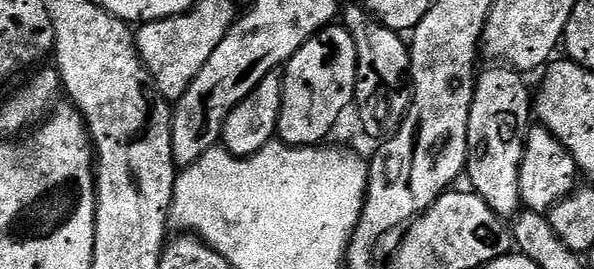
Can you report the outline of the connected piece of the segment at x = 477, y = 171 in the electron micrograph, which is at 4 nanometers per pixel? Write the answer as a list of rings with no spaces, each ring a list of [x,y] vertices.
[[[491,66],[478,73],[473,106],[469,110],[469,126],[467,127],[467,167],[466,179],[471,179],[470,187],[499,216],[511,218],[520,211],[519,203],[519,171],[523,157],[523,143],[527,130],[533,120],[533,92],[527,89],[522,75],[510,66]]]

